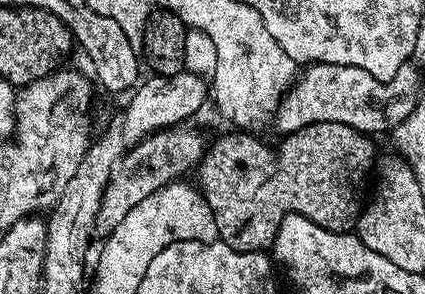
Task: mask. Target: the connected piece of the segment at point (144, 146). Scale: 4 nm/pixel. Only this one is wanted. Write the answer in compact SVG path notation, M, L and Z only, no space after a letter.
M171 128L169 130L156 130L143 138L134 149L122 157L121 162L114 168L106 190L102 194L102 203L98 209L99 235L110 234L140 200L148 200L152 192L167 186L169 182L181 179L186 173L193 171L201 162L208 149L208 138L198 130L190 128Z

